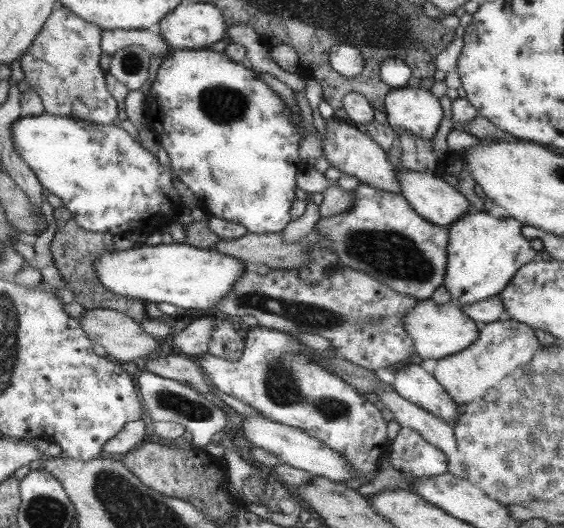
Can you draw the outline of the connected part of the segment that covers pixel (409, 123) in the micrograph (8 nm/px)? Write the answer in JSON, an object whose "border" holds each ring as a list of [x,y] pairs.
{"border":[[[427,85],[392,88],[384,98],[385,118],[394,134],[405,129],[421,139],[433,138],[443,110]]]}

